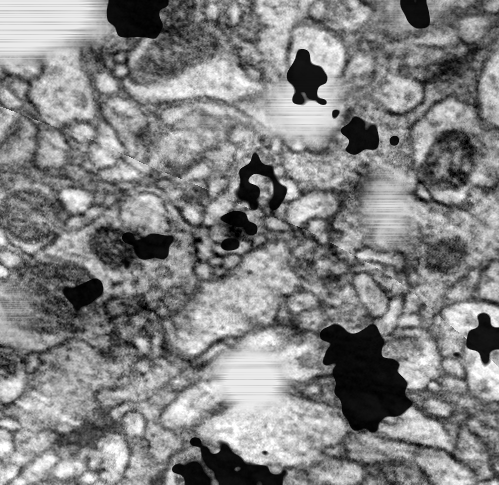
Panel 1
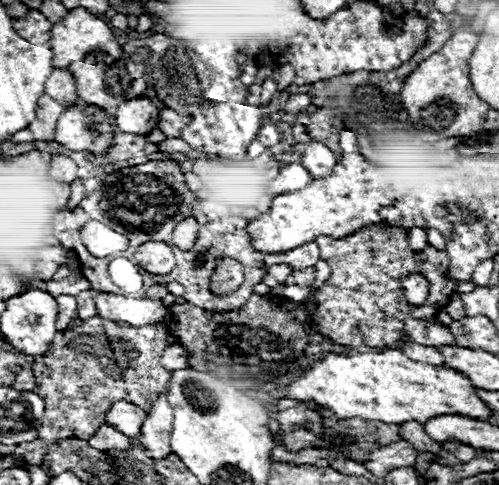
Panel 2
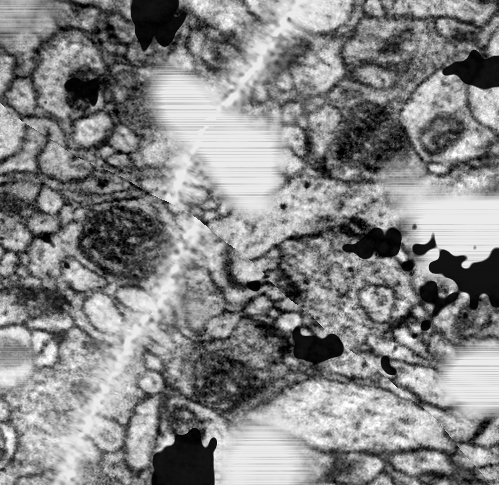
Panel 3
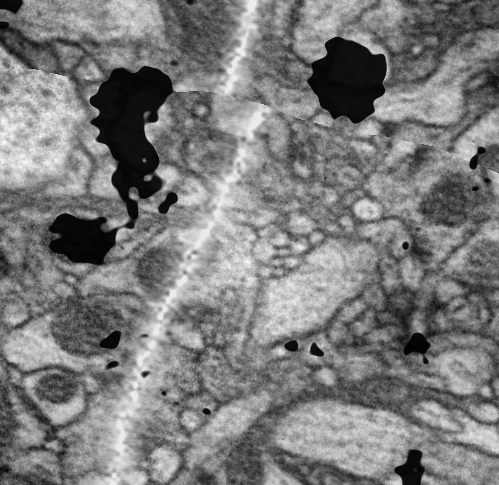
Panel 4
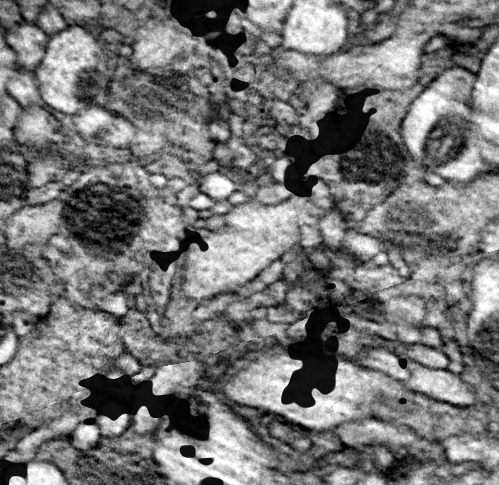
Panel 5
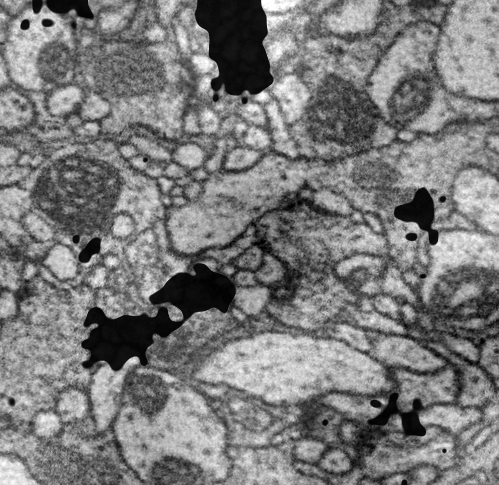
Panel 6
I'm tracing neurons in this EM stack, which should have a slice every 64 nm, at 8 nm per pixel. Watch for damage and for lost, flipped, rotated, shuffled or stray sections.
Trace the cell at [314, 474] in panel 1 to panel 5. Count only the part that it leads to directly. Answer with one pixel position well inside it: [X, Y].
[385, 433]

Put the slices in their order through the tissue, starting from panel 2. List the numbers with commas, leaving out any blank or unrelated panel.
2, 3, 6, 5, 4, 1

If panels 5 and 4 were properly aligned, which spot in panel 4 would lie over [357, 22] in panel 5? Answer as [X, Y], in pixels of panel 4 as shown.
[402, 57]

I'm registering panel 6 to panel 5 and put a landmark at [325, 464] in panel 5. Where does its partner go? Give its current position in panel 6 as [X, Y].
[288, 437]

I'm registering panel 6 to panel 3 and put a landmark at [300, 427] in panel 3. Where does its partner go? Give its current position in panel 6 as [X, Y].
[259, 385]

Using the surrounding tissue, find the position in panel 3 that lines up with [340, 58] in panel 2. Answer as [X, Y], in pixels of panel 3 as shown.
[339, 75]

